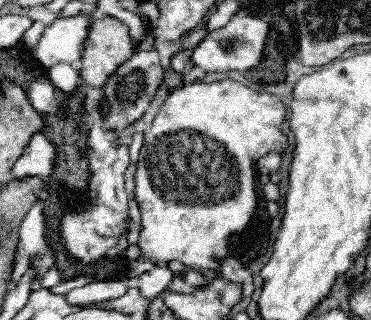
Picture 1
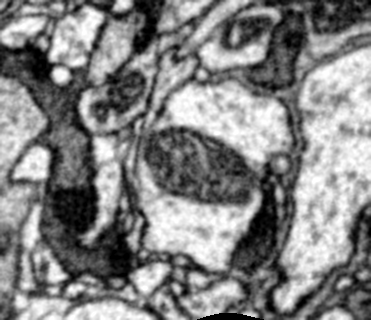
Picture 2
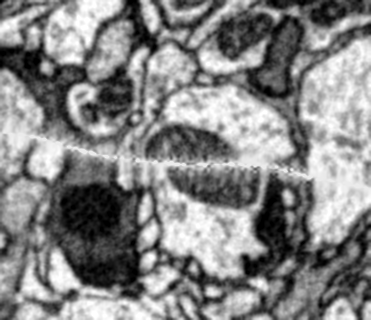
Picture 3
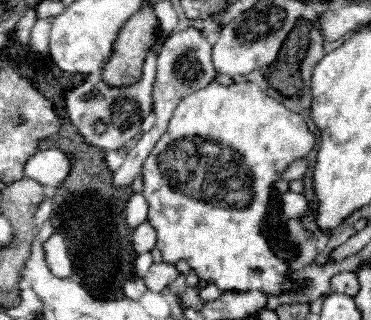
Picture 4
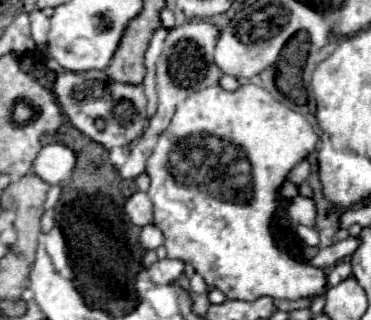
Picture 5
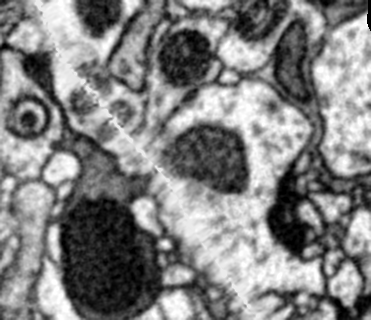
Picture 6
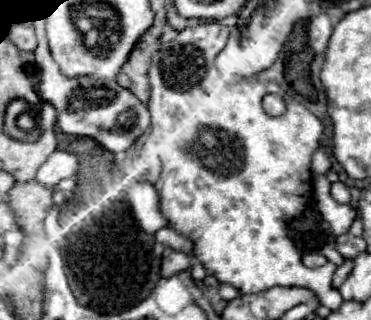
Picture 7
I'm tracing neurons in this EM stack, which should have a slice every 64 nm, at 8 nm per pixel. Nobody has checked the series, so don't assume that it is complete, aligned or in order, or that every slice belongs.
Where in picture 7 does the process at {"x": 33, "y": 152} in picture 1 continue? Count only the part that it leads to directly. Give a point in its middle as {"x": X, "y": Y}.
{"x": 60, "y": 165}

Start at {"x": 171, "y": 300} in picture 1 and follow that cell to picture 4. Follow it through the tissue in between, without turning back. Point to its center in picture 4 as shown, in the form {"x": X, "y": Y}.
{"x": 240, "y": 306}

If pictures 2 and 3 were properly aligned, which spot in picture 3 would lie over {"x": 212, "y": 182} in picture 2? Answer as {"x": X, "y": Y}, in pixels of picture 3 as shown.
{"x": 212, "y": 178}

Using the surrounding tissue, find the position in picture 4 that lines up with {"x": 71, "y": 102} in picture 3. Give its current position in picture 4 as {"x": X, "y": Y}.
{"x": 80, "y": 110}

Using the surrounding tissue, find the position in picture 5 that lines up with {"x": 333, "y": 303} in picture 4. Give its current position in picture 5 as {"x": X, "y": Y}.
{"x": 337, "y": 296}

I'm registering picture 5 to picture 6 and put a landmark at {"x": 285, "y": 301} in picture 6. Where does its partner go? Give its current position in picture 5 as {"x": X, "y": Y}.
{"x": 285, "y": 308}

